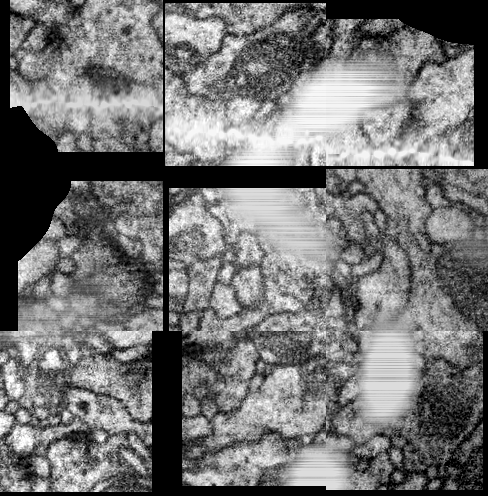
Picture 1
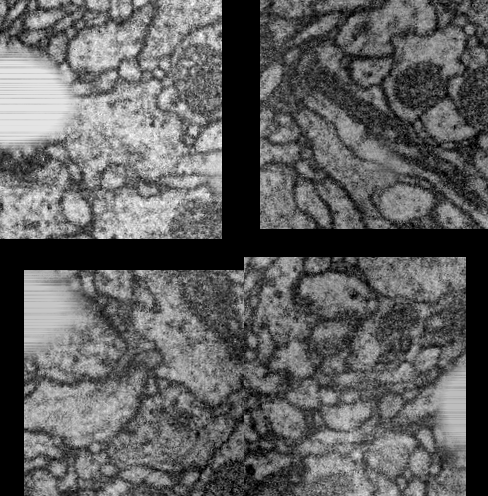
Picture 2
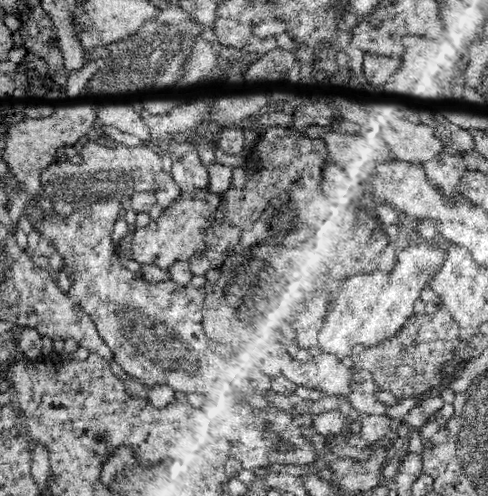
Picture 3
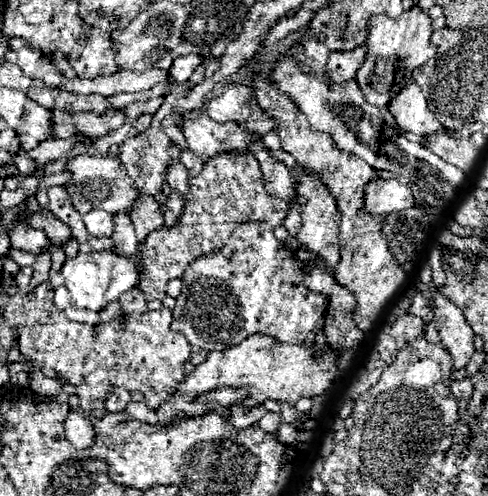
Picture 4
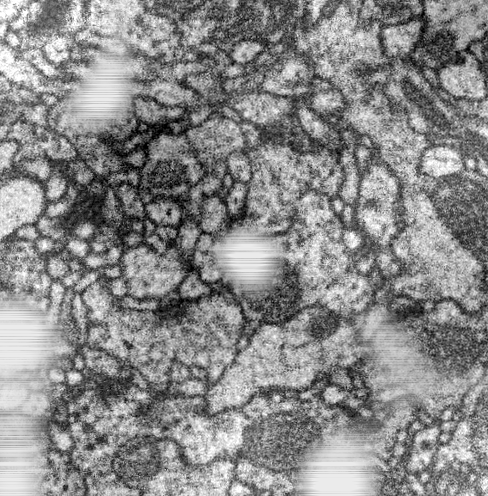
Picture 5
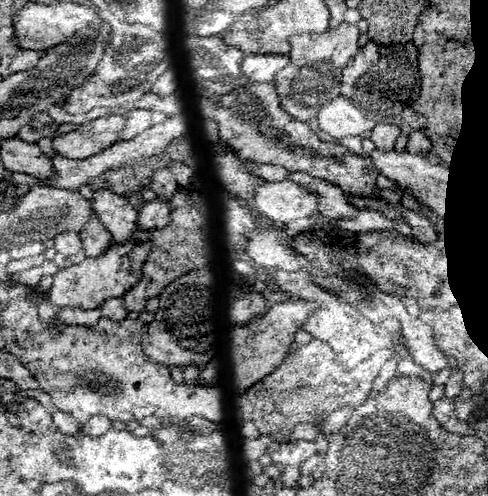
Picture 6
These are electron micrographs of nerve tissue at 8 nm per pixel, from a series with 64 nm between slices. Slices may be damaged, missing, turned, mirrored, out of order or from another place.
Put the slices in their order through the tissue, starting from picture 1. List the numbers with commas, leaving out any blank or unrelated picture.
1, 5, 4, 2, 6, 3

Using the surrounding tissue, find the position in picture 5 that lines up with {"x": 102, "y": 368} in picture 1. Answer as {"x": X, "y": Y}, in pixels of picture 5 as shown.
{"x": 117, "y": 327}

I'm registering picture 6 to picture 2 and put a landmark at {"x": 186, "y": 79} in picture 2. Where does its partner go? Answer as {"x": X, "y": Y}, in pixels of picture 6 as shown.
{"x": 177, "y": 318}

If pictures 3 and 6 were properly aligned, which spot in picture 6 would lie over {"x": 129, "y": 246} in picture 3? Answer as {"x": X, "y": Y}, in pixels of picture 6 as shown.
{"x": 54, "y": 287}

